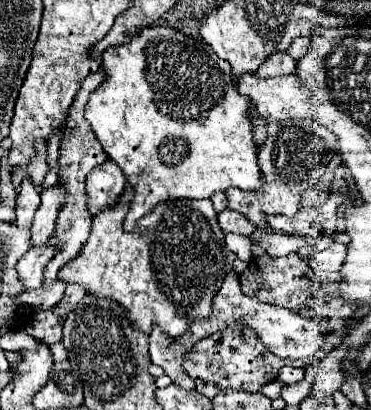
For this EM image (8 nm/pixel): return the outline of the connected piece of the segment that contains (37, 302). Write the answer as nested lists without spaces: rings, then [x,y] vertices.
[[[56,280],[56,284],[48,284],[48,288],[36,288],[36,290],[26,290],[24,294],[18,296],[20,306],[30,306],[32,310],[48,310],[58,304],[58,300],[64,294],[64,280]]]

